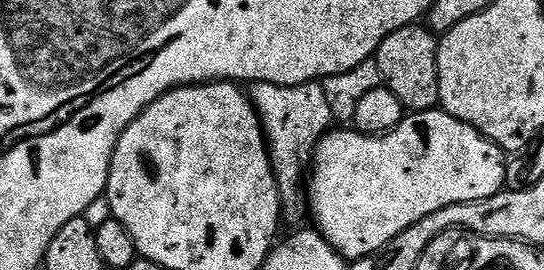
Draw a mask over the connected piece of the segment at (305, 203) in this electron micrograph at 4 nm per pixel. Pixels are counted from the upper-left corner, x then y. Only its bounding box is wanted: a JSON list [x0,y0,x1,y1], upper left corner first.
[247,81,335,228]

